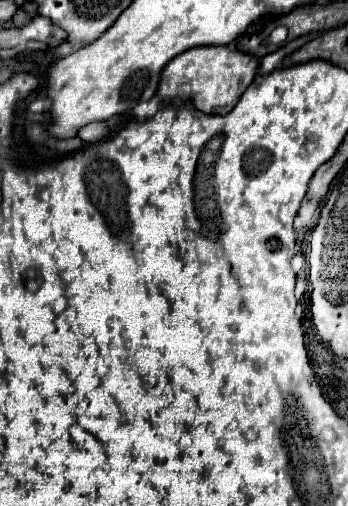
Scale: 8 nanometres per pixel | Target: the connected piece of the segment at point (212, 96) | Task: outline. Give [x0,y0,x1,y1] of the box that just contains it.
[157,46,259,116]

